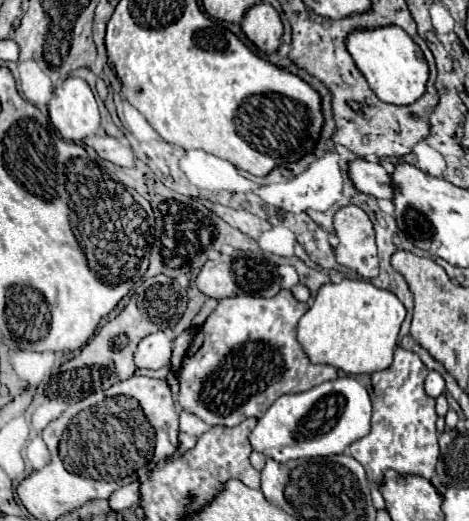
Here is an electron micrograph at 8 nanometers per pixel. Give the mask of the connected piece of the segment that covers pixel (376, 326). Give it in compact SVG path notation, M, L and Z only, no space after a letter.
M342 279L340 283L326 283L318 289L314 303L298 323L298 343L302 345L306 357L312 363L334 365L336 369L342 369L348 375L370 375L374 371L382 371L390 367L398 341L398 331L404 317L406 317L406 309L398 301L398 297L394 297L394 293L378 289L366 281Z

